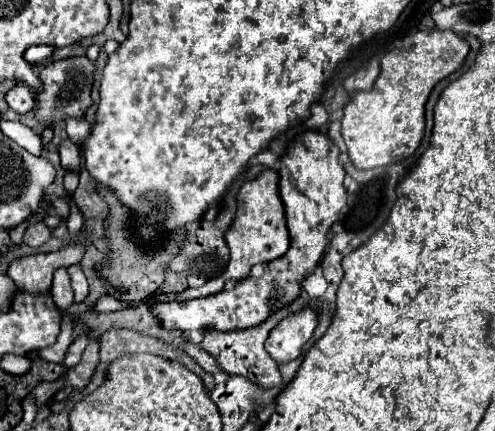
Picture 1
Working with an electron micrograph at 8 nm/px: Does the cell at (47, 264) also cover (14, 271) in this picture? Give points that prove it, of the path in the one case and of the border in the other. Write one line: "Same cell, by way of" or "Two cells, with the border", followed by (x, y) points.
Same cell, by way of (17, 268)

